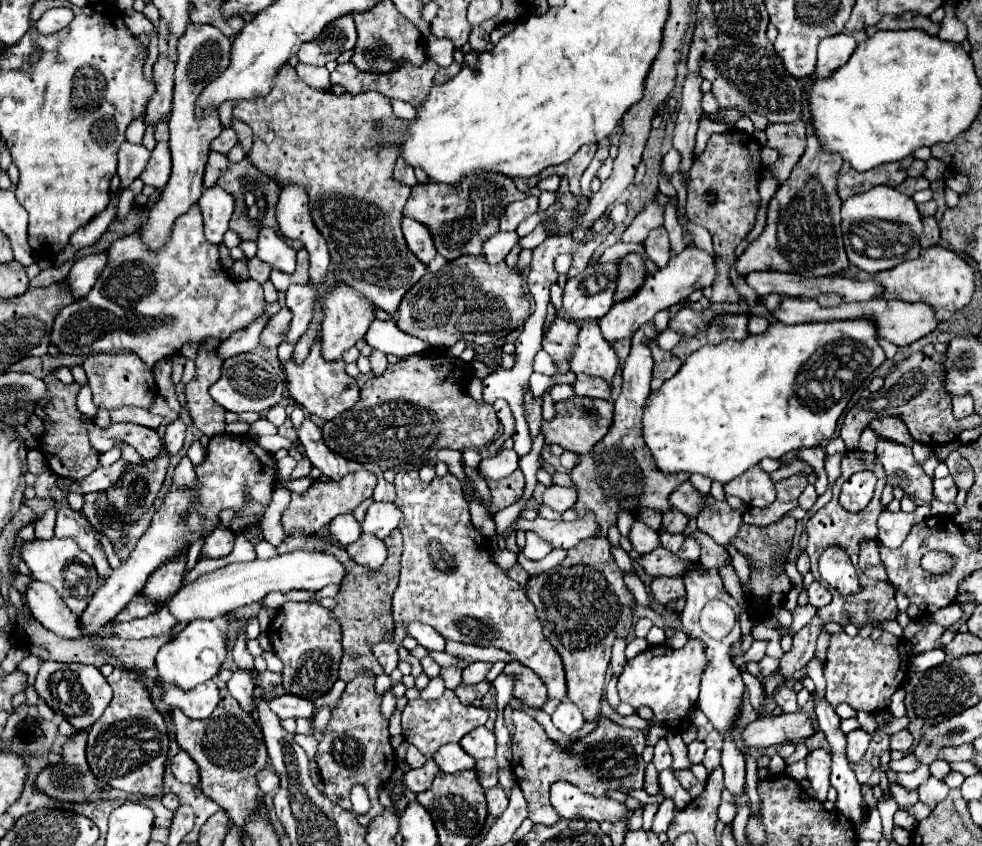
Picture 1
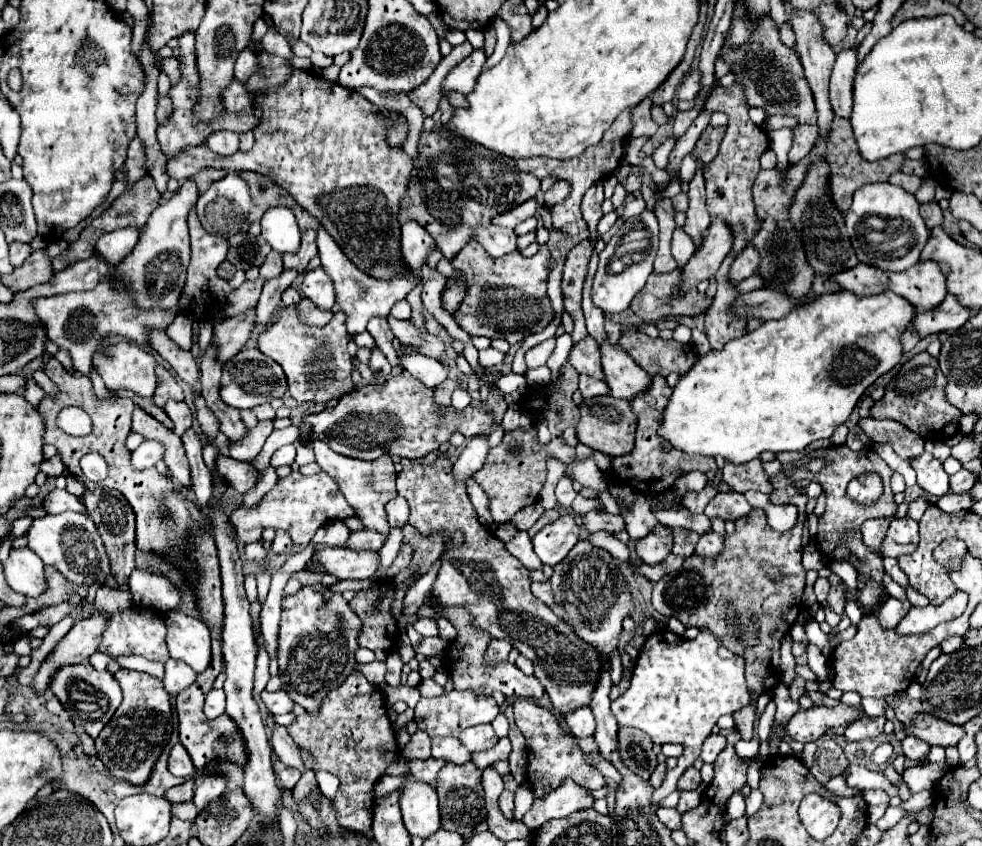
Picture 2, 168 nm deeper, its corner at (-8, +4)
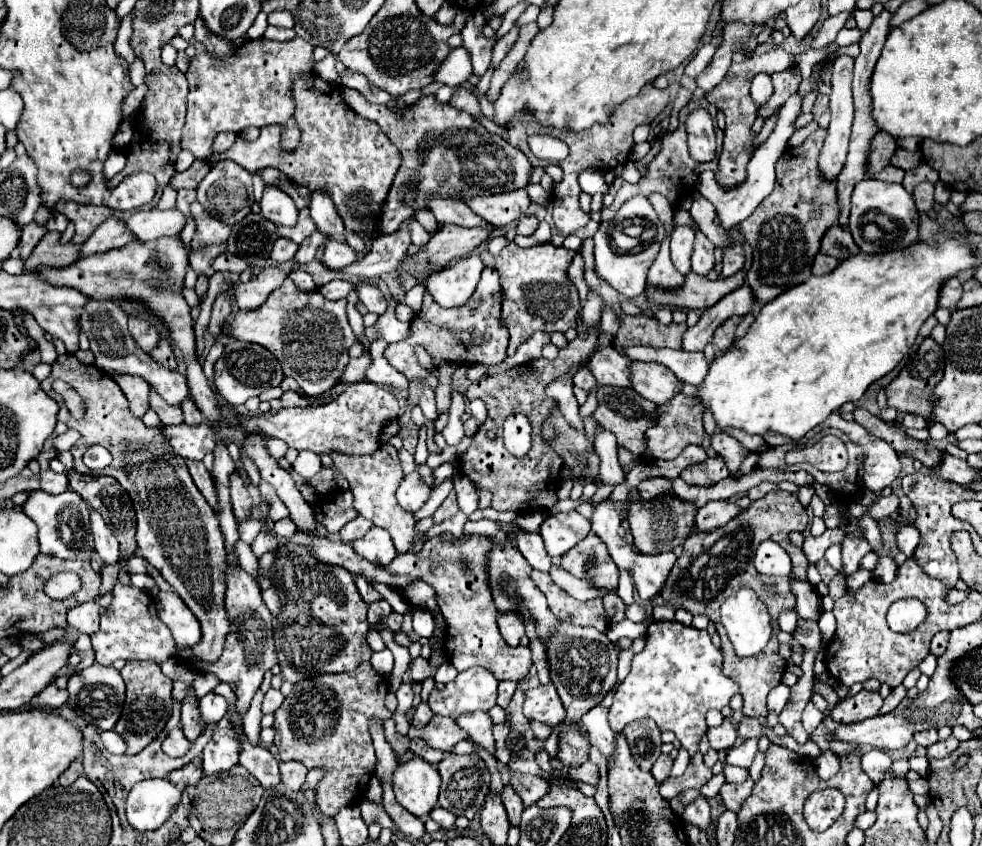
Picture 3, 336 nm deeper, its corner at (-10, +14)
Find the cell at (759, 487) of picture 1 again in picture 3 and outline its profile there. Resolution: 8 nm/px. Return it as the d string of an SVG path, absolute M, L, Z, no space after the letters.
M715 430L713 438L711 438L711 446L717 454L721 454L725 458L725 464L729 468L729 472L737 472L741 462L749 456L749 450L745 450L735 438Z

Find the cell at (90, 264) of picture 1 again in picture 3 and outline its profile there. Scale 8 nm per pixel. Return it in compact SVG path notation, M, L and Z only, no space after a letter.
M171 208L171 210L143 210L143 212L135 212L129 220L129 230L143 242L147 240L157 240L163 236L177 236L185 224L187 224L187 216L179 210L179 208Z

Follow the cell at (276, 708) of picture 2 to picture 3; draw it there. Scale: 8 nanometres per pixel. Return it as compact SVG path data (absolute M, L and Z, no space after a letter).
M269 690L267 694L265 694L265 698L263 698L263 704L261 704L261 712L263 714L273 714L279 706L281 706L281 702L283 702L283 694L279 692L279 690Z

